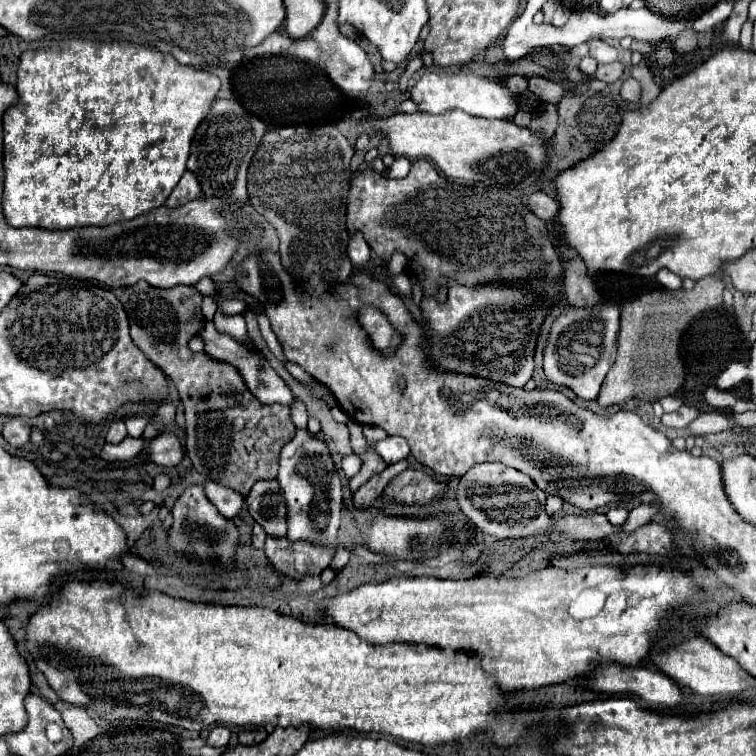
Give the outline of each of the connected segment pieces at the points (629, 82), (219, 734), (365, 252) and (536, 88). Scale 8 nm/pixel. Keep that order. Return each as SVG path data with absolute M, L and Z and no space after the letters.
M626 78L622 88L620 88L620 94L628 102L638 102L638 98L640 98L640 84L634 78Z
M216 726L208 734L208 744L210 746L226 746L230 742L230 730L226 726Z
M354 232L350 234L348 238L348 254L350 254L350 260L354 264L354 268L364 268L368 258L370 258L370 246L366 244L364 236L360 232Z
M531 77L528 82L528 89L537 95L543 103L554 105L558 104L564 93L562 86L540 77Z

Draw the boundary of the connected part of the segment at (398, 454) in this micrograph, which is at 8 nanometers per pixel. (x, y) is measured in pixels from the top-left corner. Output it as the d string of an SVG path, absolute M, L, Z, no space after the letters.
M388 436L386 440L382 440L378 444L372 444L370 448L374 448L384 458L386 464L394 464L394 462L410 456L410 446L400 436Z

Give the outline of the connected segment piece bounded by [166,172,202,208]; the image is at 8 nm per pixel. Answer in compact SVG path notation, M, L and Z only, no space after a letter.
M184 172L184 176L178 182L178 186L168 196L166 206L168 208L178 208L178 206L182 206L182 204L198 198L200 194L202 194L202 190L200 190L200 184L198 184L196 176L192 172Z

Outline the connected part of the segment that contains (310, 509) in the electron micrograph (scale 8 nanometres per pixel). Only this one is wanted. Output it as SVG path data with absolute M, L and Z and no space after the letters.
M298 428L294 440L290 440L280 454L280 472L278 484L286 500L286 522L288 522L288 540L308 540L318 546L334 546L340 512L342 512L342 486L338 472L334 470L326 442L314 438L308 430Z

